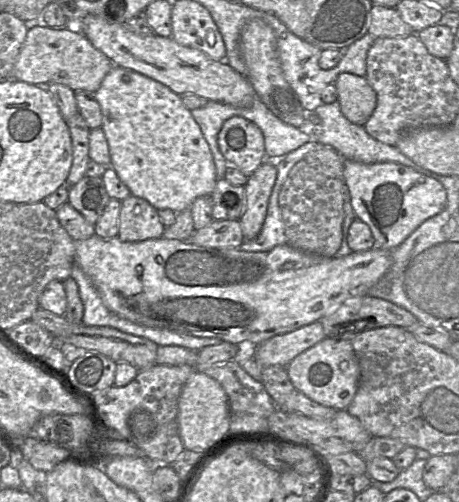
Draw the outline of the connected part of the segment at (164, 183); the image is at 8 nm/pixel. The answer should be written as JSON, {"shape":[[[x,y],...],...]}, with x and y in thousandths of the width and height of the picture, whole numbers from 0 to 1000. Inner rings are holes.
{"shape":[[[248,129],[205,193],[220,213],[220,255],[235,283],[240,333],[253,341],[285,388],[318,398],[344,420],[370,416],[392,424],[414,414],[429,394],[464,384],[473,351],[462,303],[390,189],[329,155]]]}

